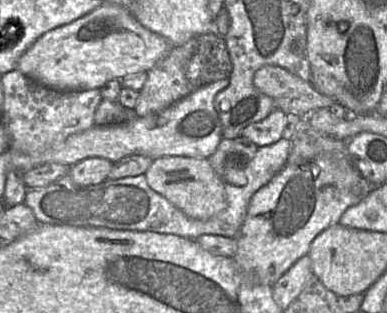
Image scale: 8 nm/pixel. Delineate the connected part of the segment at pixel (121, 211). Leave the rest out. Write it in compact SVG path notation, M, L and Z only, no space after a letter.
M222 138L215 152L207 159L223 181L227 206L223 211L206 220L196 220L186 216L149 187L145 174L121 179L106 179L90 186L80 186L69 175L65 175L46 187L27 190L24 202L32 210L38 224L148 231L174 234L189 239L196 239L201 235L235 238L246 217L251 197L287 163L290 142L291 140L281 138L271 145L258 147L250 163L252 179L247 180L244 186L236 186L228 183L224 177L225 159L234 139Z

